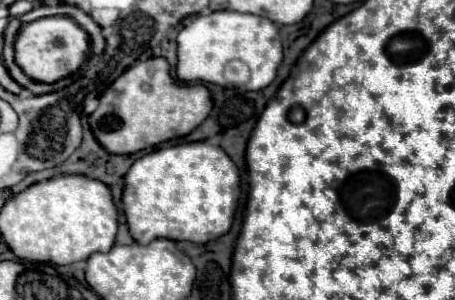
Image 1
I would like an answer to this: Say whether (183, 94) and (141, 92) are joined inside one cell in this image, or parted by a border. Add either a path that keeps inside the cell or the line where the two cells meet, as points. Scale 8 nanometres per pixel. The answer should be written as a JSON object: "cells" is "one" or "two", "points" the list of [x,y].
{"cells":"one","points":[[163,106]]}

